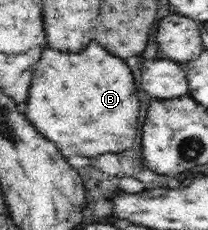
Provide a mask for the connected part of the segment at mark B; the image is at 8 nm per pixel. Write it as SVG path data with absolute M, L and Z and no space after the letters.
M95 41L79 53L43 49L35 65L25 115L65 157L121 153L133 147L137 133L140 101L131 91L135 91L131 69Z

